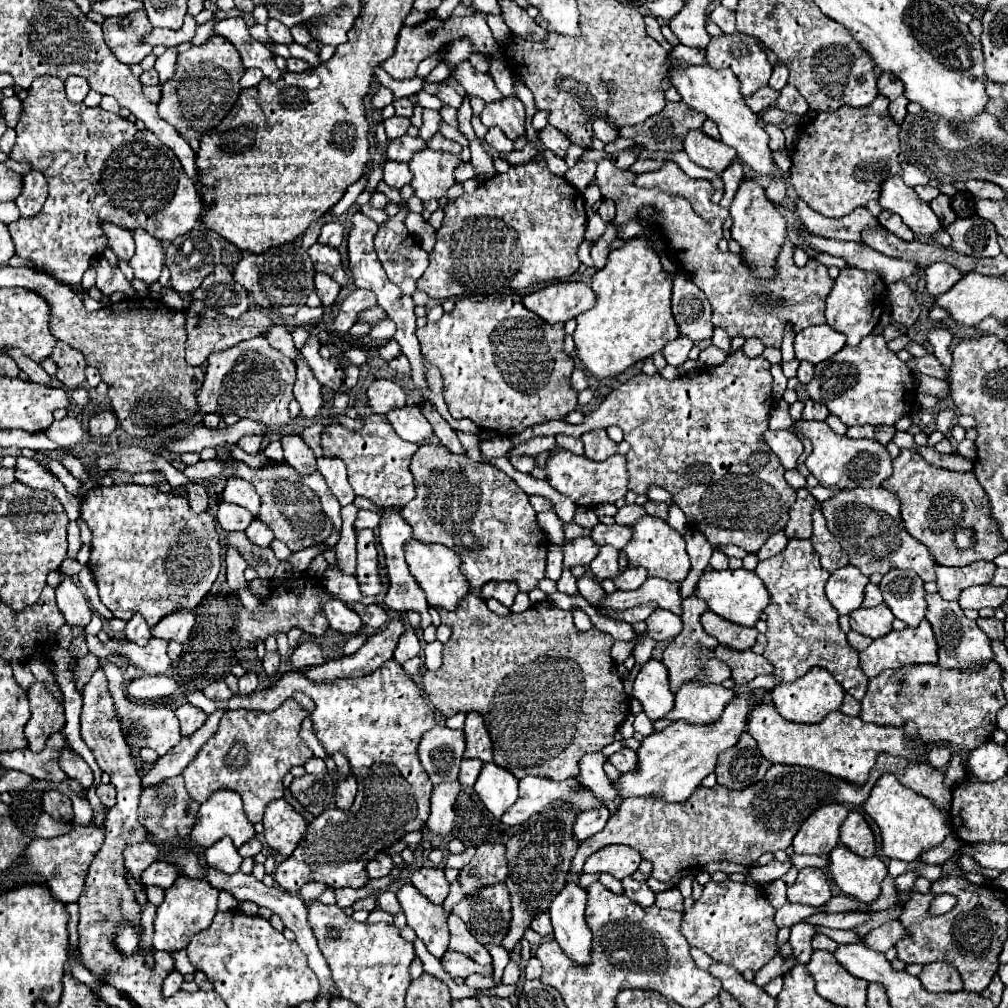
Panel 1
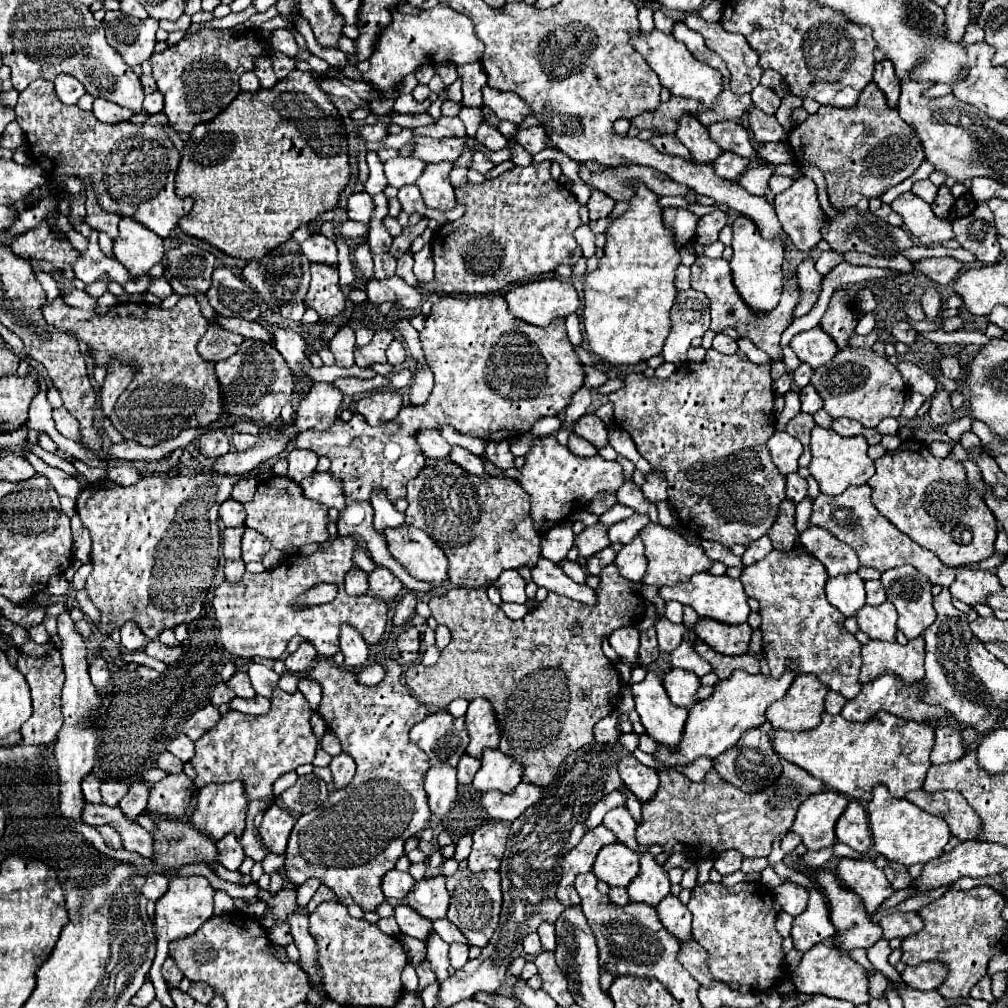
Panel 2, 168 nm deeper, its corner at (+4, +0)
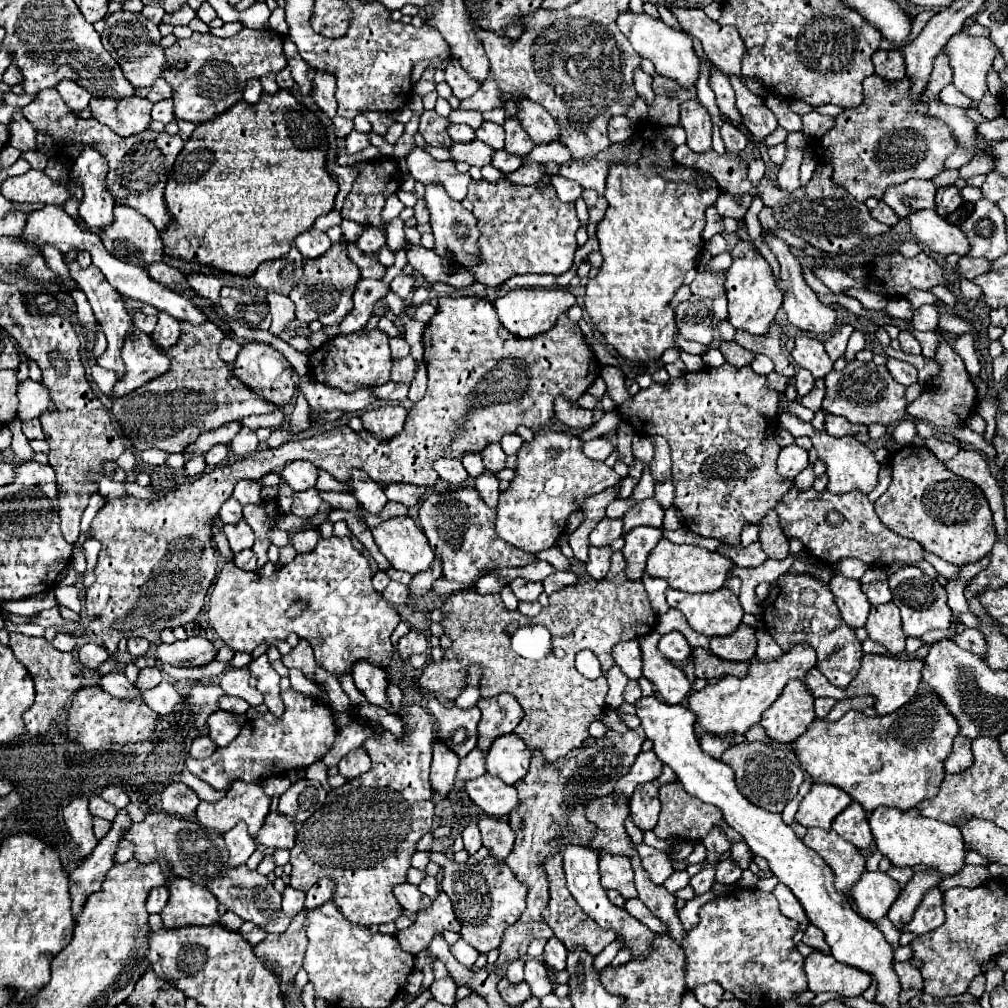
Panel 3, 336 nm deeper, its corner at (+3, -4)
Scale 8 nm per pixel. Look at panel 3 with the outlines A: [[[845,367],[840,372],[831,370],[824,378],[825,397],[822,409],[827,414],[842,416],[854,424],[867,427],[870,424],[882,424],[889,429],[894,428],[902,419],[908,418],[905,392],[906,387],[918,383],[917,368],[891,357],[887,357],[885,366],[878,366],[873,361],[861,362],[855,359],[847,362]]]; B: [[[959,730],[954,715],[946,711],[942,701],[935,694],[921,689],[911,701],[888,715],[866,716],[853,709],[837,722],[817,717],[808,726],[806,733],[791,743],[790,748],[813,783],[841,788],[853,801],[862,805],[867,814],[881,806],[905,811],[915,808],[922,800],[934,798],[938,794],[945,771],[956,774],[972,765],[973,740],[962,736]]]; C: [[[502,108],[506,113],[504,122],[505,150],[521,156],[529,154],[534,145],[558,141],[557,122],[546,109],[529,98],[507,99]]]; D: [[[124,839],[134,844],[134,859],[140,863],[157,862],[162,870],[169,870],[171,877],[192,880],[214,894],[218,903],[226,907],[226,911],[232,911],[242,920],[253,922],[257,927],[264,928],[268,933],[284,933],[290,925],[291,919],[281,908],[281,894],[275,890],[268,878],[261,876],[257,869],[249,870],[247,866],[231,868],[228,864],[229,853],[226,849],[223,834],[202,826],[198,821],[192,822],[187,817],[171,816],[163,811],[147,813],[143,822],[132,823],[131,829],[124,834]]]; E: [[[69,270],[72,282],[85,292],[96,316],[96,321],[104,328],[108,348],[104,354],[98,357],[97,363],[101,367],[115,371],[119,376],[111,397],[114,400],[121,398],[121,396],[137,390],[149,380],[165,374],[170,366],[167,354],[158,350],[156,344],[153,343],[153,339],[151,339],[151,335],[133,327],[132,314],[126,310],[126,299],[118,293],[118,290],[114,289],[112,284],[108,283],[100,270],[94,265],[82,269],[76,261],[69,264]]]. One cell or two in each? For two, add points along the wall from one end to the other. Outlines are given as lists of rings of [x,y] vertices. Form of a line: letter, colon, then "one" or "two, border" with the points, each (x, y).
A: two, border (886, 365), (885, 367), (891, 377), (905, 387)
B: two, border (959, 733), (953, 738), (949, 754), (943, 761), (945, 770)
C: two, border (506, 117), (512, 117), (535, 144)
D: one
E: two, border (132, 327), (125, 335), (120, 351), (121, 360), (124, 365), (124, 372), (120, 377)

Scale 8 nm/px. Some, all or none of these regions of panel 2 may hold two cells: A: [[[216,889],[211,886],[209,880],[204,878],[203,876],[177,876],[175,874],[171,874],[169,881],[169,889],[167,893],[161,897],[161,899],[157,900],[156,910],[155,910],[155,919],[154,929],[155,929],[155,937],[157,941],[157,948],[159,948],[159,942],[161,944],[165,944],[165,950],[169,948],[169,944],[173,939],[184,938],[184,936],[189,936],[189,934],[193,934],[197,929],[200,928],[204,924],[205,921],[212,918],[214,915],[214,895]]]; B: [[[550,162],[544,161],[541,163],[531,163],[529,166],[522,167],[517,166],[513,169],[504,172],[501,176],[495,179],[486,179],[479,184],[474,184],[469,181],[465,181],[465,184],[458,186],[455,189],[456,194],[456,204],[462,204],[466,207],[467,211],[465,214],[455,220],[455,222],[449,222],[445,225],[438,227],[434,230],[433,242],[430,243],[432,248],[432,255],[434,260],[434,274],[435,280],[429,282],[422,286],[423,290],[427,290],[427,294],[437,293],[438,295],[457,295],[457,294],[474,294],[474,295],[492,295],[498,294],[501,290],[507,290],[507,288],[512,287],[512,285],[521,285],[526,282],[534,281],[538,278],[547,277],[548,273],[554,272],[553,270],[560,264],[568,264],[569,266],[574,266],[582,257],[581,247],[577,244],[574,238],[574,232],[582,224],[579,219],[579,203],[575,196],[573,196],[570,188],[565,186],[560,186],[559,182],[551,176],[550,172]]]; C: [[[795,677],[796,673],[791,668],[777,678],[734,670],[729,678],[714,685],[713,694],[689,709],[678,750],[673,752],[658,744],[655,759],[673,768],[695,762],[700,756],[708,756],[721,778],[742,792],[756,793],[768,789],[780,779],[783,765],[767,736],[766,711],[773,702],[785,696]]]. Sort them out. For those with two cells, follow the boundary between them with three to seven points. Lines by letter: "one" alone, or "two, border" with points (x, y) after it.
A: one
B: one
C: two, border (764, 728), (754, 727), (747, 730), (734, 745), (718, 753), (712, 759)

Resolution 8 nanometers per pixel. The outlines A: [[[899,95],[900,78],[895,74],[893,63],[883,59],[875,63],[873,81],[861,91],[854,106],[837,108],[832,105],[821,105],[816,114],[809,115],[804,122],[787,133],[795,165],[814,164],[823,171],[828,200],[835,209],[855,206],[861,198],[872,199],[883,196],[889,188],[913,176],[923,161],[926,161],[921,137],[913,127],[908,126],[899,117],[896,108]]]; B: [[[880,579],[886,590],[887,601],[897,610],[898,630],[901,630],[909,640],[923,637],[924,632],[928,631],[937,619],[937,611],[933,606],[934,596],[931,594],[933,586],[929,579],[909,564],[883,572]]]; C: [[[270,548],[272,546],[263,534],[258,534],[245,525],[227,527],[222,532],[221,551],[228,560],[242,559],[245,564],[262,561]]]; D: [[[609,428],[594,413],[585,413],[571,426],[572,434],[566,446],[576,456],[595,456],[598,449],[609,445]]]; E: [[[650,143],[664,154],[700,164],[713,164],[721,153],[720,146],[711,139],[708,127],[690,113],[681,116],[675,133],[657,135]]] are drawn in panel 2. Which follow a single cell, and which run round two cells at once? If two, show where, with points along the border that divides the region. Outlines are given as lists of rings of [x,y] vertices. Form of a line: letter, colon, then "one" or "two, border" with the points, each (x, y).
A: two, border (872, 82), (884, 94), (887, 103), (895, 108)
B: one
C: two, border (246, 528), (241, 539), (241, 558)
D: two, border (572, 433), (588, 439), (597, 449)
E: two, border (675, 133), (676, 137), (688, 149), (692, 159)

